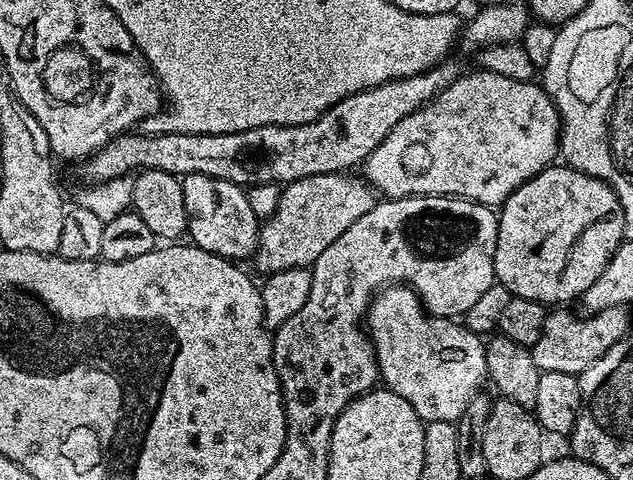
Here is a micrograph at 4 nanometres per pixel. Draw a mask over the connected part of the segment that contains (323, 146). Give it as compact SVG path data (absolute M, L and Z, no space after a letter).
M452 60L438 62L432 70L421 72L417 76L389 80L380 86L357 92L329 108L317 120L309 124L296 126L262 126L249 128L245 132L221 132L220 134L190 134L189 132L173 132L172 134L144 134L128 132L118 134L112 142L106 142L98 152L82 163L83 174L88 183L108 182L125 174L140 170L160 170L176 176L184 174L200 174L213 176L217 180L229 180L233 184L250 188L257 184L277 182L286 184L296 182L305 176L321 176L322 174L342 174L362 167L363 161L397 128L397 124L409 116L409 112L417 112L430 98L435 98L442 90L449 88L453 80L457 80L461 67Z

